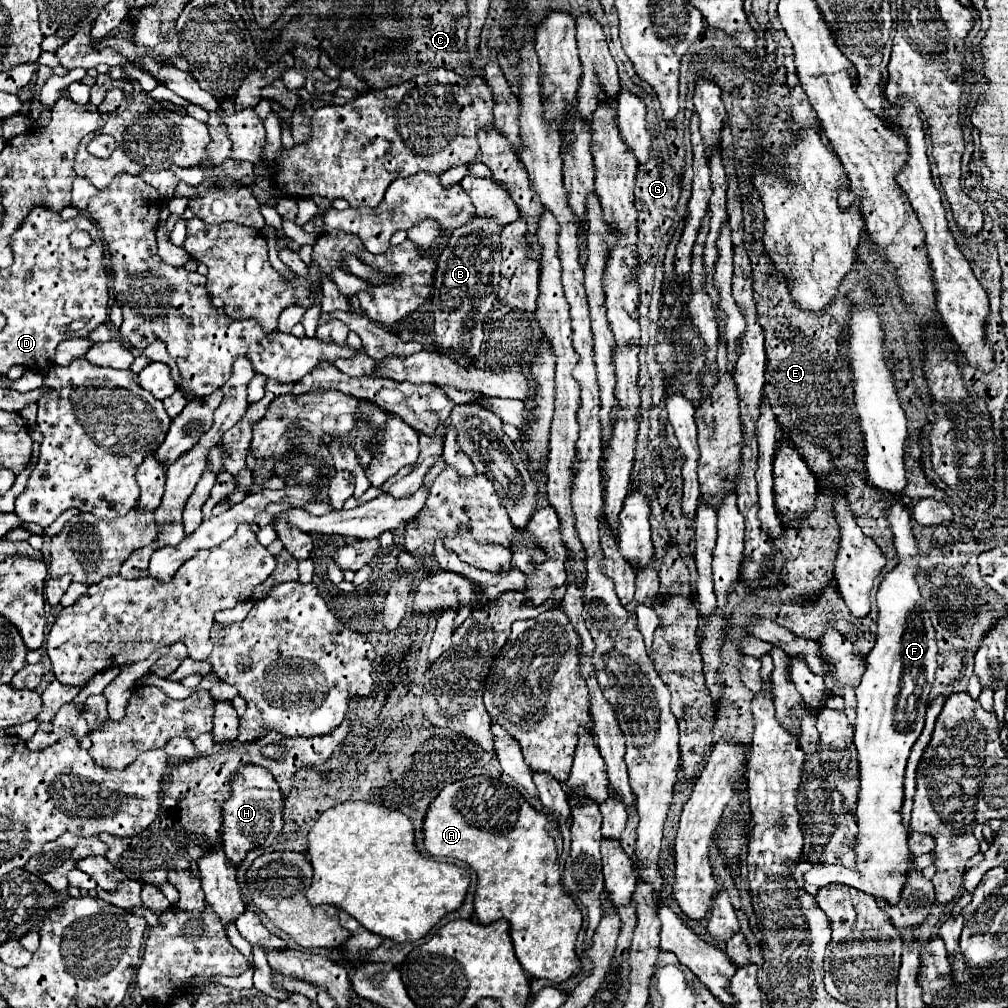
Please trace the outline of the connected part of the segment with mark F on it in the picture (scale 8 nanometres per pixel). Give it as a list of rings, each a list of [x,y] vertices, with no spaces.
[[[895,504],[891,506],[887,520],[895,536],[899,566],[883,578],[877,590],[877,642],[867,656],[867,668],[863,672],[861,684],[855,688],[859,700],[855,724],[859,792],[855,808],[857,834],[853,842],[857,864],[855,868],[815,864],[805,874],[805,882],[819,888],[827,884],[845,884],[877,900],[883,900],[885,904],[897,904],[901,900],[901,890],[907,882],[907,874],[915,870],[915,856],[907,846],[909,832],[901,820],[901,806],[905,798],[903,776],[911,746],[923,730],[927,698],[937,668],[937,644],[929,612],[923,606],[923,598],[915,582],[917,544],[909,526],[909,510],[903,504]]]

